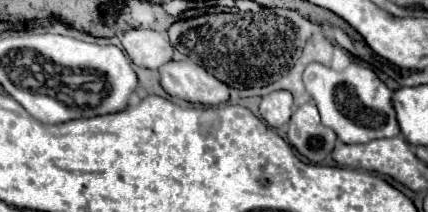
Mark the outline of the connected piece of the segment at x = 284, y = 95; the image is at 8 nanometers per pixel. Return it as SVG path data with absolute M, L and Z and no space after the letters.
M273 91L263 97L259 111L267 125L281 129L283 125L287 125L293 113L293 95L289 91Z

